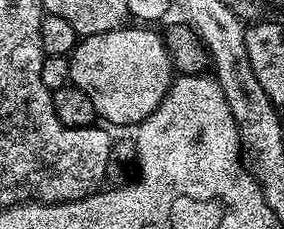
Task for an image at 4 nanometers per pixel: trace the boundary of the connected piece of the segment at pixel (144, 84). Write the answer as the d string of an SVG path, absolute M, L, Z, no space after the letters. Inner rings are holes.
M132 24L127 28L81 37L72 49L69 64L71 85L77 86L82 92L86 92L86 96L90 96L90 104L94 104L97 115L101 119L105 118L105 123L135 127L142 120L146 120L146 116L150 116L150 112L154 112L154 108L158 108L158 104L162 104L168 94L168 88L174 81L172 58L168 55L168 47L164 45L163 37L152 30L155 29Z

